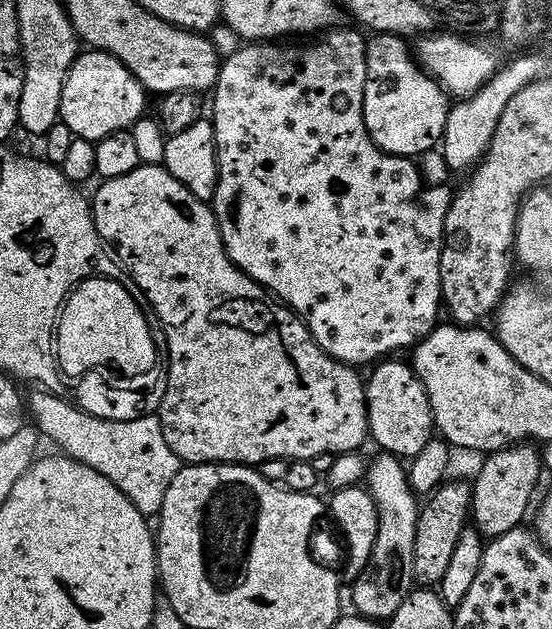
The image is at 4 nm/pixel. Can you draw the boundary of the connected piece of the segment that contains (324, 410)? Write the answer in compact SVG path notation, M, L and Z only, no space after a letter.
M140 164L137 168L133 168L133 172L125 172L125 176L113 176L112 178L102 179L98 183L100 186L95 190L95 198L90 199L91 203L91 215L95 221L95 227L99 233L100 238L108 247L115 246L115 254L119 257L121 265L127 269L127 274L133 281L139 285L141 293L147 297L147 302L152 306L154 317L159 318L161 325L163 326L163 337L165 339L165 365L167 371L167 383L165 384L164 396L160 400L159 407L157 409L157 417L159 419L159 431L165 436L165 444L169 444L169 448L179 457L184 463L194 464L197 462L234 462L236 464L258 464L265 460L273 460L274 458L301 458L304 460L312 460L317 456L321 456L322 453L337 454L349 454L360 449L359 445L364 441L365 443L369 438L369 431L367 429L367 392L365 389L364 379L359 378L360 371L356 367L347 365L346 362L338 362L335 358L330 358L324 350L322 350L317 343L315 343L315 337L307 331L307 326L303 322L302 318L291 309L290 306L279 301L278 298L272 296L268 290L261 284L257 284L252 280L246 272L239 270L233 264L233 260L229 260L229 256L225 252L225 244L221 240L221 232L219 231L219 225L215 222L214 209L204 199L193 196L193 192L189 192L189 188L185 188L185 184L181 184L181 180L177 180L172 174L166 170L164 166L160 165L144 165Z

